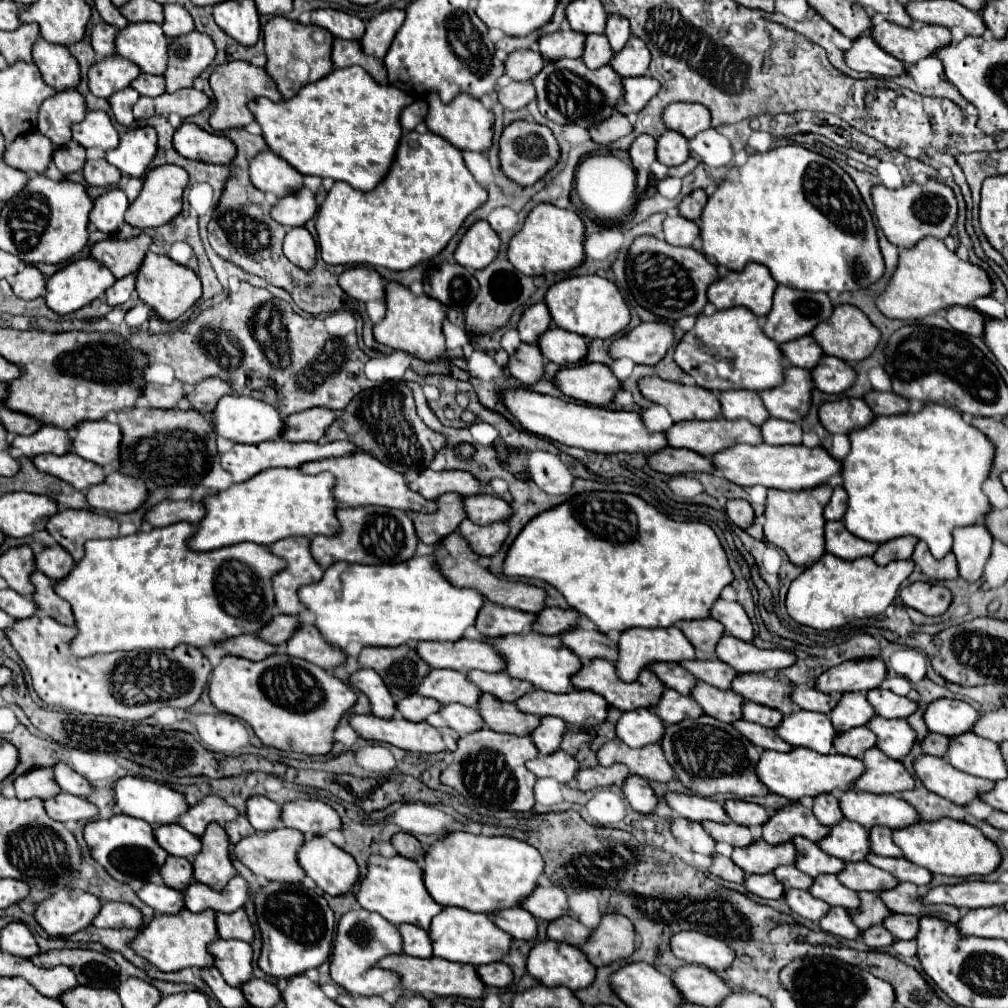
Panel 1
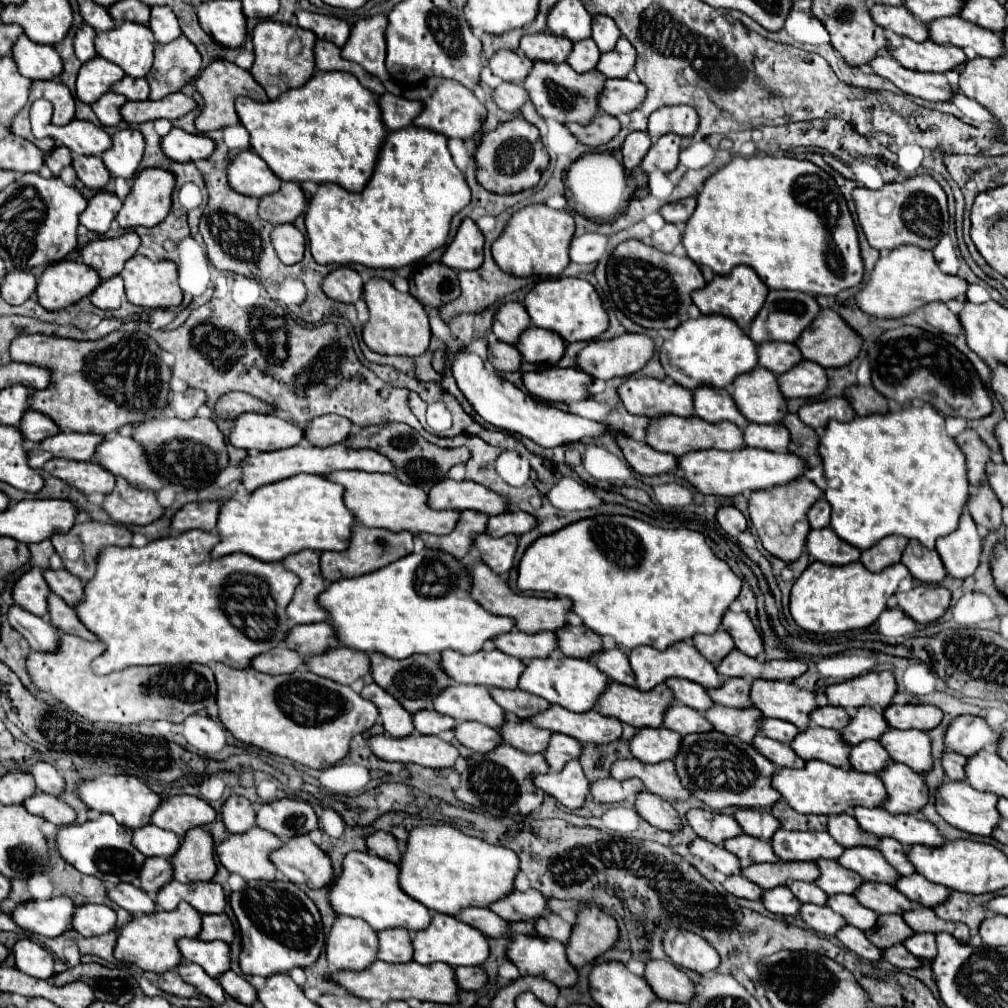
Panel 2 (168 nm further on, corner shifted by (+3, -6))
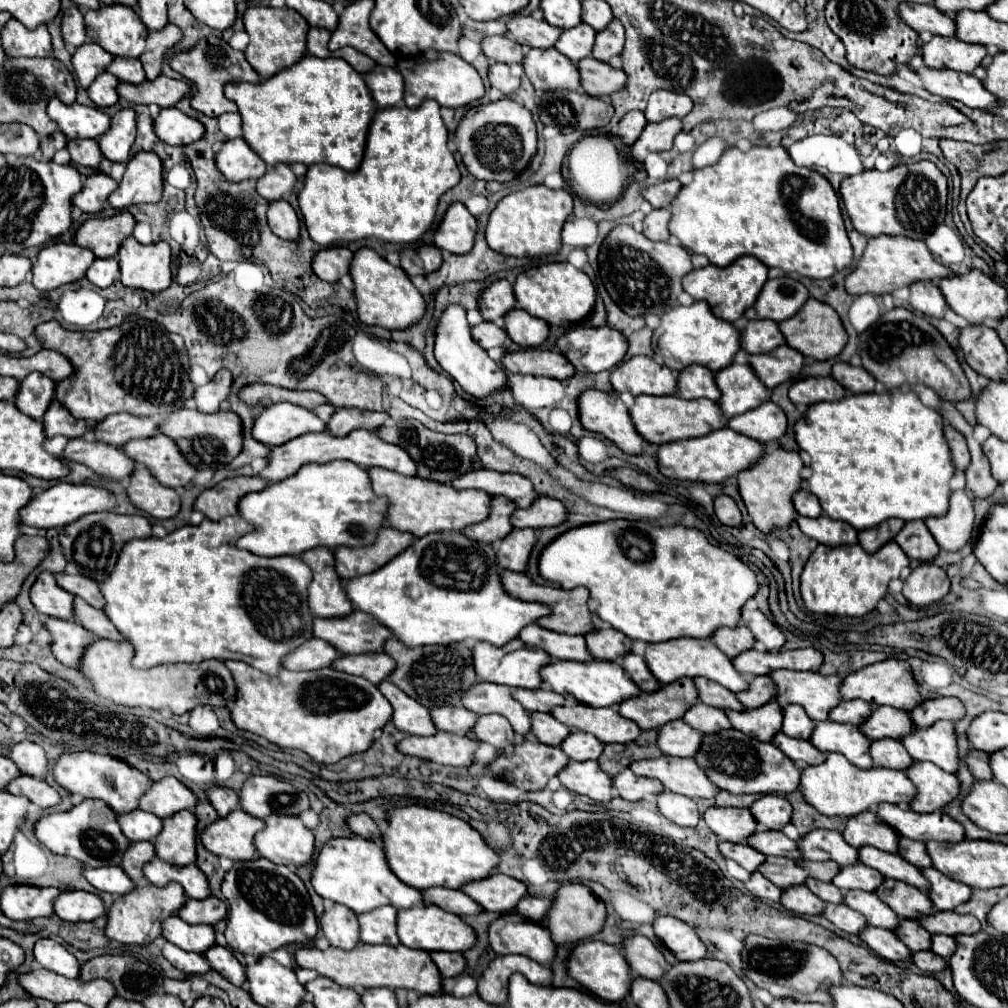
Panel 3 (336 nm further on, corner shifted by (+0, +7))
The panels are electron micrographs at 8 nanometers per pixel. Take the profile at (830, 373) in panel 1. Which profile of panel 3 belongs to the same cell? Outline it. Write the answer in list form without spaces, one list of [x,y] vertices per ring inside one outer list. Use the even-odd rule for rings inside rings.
[[[783,345],[783,349],[775,349],[767,355],[751,355],[749,365],[769,389],[775,389],[777,385],[801,375],[805,357],[797,349]]]

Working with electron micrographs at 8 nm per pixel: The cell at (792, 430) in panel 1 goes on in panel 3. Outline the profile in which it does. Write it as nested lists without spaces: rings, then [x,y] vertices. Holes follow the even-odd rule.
[[[767,401],[765,405],[759,405],[757,409],[751,409],[743,415],[729,419],[729,427],[761,443],[769,443],[785,435],[787,417],[779,405],[775,405],[773,401]]]

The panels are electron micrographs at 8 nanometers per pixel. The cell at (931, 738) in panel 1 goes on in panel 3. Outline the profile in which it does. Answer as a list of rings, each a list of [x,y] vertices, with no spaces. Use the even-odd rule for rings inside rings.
[[[971,749],[965,757],[965,763],[971,771],[973,777],[977,779],[991,779],[991,769],[987,765],[987,753],[985,751],[977,751],[977,749]]]

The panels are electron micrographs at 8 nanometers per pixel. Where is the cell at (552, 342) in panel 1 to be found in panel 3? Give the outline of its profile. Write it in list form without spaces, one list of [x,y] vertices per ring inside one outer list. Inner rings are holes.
[[[511,309],[505,315],[505,329],[509,337],[523,349],[539,347],[549,337],[549,323],[525,313],[523,309]]]

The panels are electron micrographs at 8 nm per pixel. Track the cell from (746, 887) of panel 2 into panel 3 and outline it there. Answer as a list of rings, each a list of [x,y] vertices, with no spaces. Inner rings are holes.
[[[759,871],[751,873],[751,879],[745,883],[745,889],[759,897],[759,899],[767,899],[767,901],[779,901],[781,897],[781,889],[777,889],[777,885],[773,885],[769,879],[765,879]]]

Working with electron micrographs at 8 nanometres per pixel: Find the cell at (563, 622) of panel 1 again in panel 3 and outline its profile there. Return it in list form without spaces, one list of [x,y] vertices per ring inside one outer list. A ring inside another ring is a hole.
[[[613,627],[589,631],[585,643],[587,643],[587,651],[595,659],[605,659],[605,661],[619,661],[625,653],[631,651],[631,639],[621,635]]]

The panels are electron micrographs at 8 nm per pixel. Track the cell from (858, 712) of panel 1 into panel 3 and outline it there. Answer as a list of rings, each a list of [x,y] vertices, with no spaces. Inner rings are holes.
[[[879,705],[871,711],[871,715],[859,725],[859,731],[869,739],[901,739],[905,733],[913,729],[913,721],[909,721],[909,713],[901,709],[893,709],[889,705]]]

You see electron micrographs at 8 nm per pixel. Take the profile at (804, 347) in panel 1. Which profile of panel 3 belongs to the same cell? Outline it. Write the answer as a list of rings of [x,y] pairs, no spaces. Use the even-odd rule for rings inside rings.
[[[749,321],[741,331],[741,347],[751,355],[771,353],[781,345],[785,345],[785,337],[775,321]]]

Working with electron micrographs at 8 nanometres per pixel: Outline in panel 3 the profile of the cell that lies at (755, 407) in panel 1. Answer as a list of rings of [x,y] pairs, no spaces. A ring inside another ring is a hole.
[[[693,365],[693,369],[683,369],[677,377],[677,395],[683,399],[711,399],[719,401],[721,391],[715,383],[715,375],[701,365]]]

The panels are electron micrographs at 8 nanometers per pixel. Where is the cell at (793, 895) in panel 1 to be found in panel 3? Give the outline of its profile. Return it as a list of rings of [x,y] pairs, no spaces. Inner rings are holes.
[[[825,903],[823,917],[827,917],[827,919],[829,919],[835,927],[839,927],[841,931],[853,933],[853,935],[857,935],[857,933],[867,925],[867,921],[865,921],[865,917],[861,917],[861,913],[849,909],[849,907],[843,905],[843,903],[837,903],[837,905]]]

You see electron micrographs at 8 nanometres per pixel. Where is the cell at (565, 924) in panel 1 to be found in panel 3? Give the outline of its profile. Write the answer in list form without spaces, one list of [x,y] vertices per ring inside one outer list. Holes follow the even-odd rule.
[[[527,895],[527,897],[523,897],[521,903],[517,905],[517,913],[521,913],[523,917],[527,917],[527,919],[531,919],[531,921],[541,923],[541,921],[547,917],[547,913],[549,913],[551,907],[553,907],[553,901]]]

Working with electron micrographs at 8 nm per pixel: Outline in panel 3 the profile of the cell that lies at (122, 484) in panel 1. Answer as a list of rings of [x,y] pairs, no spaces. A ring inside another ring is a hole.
[[[135,465],[135,471],[129,477],[127,497],[137,509],[141,509],[157,519],[175,517],[181,507],[179,493],[171,487],[157,483],[151,477],[151,473],[141,465]]]

